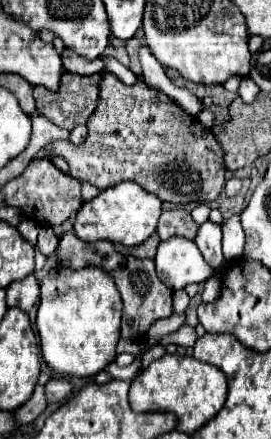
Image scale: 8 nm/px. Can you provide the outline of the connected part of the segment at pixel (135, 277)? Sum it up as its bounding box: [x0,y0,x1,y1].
[51,231,173,339]

